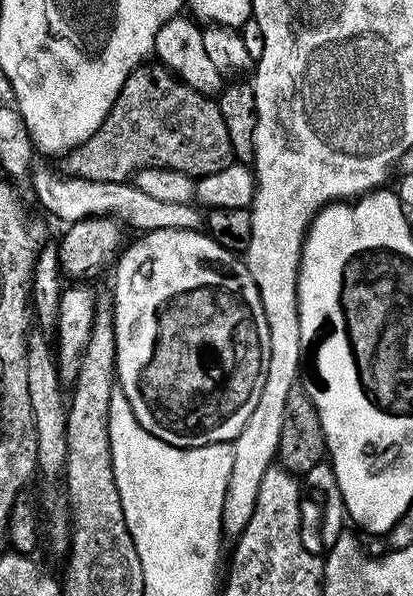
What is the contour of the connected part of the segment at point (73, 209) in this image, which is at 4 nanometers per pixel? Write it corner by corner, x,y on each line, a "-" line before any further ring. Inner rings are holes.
39,162
34,164
30,186
35,187
35,195
39,198
40,205
45,210
52,211
63,225
92,217
114,217
120,224
128,228
137,227
138,232
146,233
178,227
183,231
198,231
205,223
200,208
191,203
157,201
146,193
141,193
141,189
137,189
130,182
86,183
84,179
72,179
59,173
54,175
45,164

